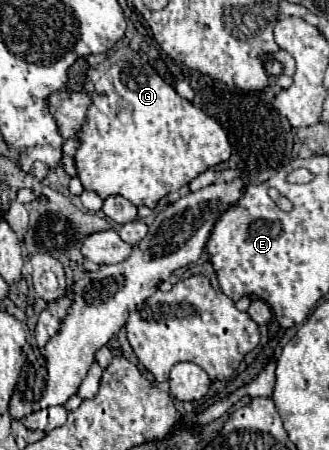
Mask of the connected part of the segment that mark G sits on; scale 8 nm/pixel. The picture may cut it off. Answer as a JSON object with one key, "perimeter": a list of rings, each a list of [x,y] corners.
{"perimeter":[[[130,47],[114,51],[104,63],[88,69],[88,81],[84,89],[98,97],[98,101],[94,101],[94,105],[88,109],[88,119],[80,129],[80,147],[74,161],[84,189],[98,193],[102,199],[110,195],[122,195],[134,205],[146,205],[154,209],[164,195],[178,191],[206,169],[230,159],[232,147],[218,121],[180,97],[174,87],[168,85]]]}

